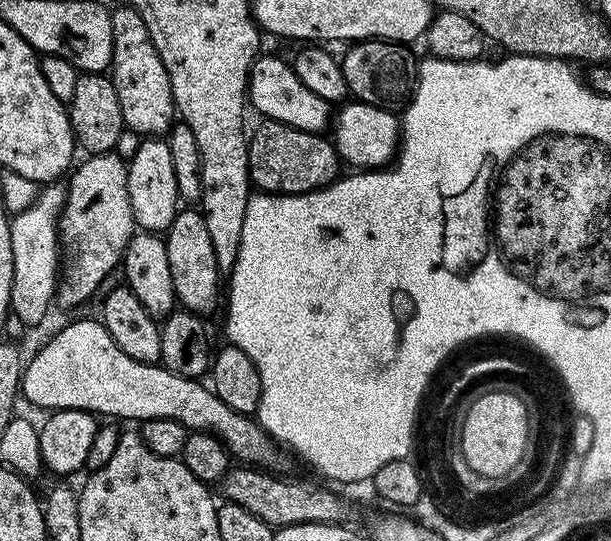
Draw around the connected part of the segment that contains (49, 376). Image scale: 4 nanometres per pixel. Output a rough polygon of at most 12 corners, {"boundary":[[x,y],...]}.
{"boundary":[[99,318],[27,360],[36,407],[173,419],[244,465],[277,444],[199,379],[126,357]]}

